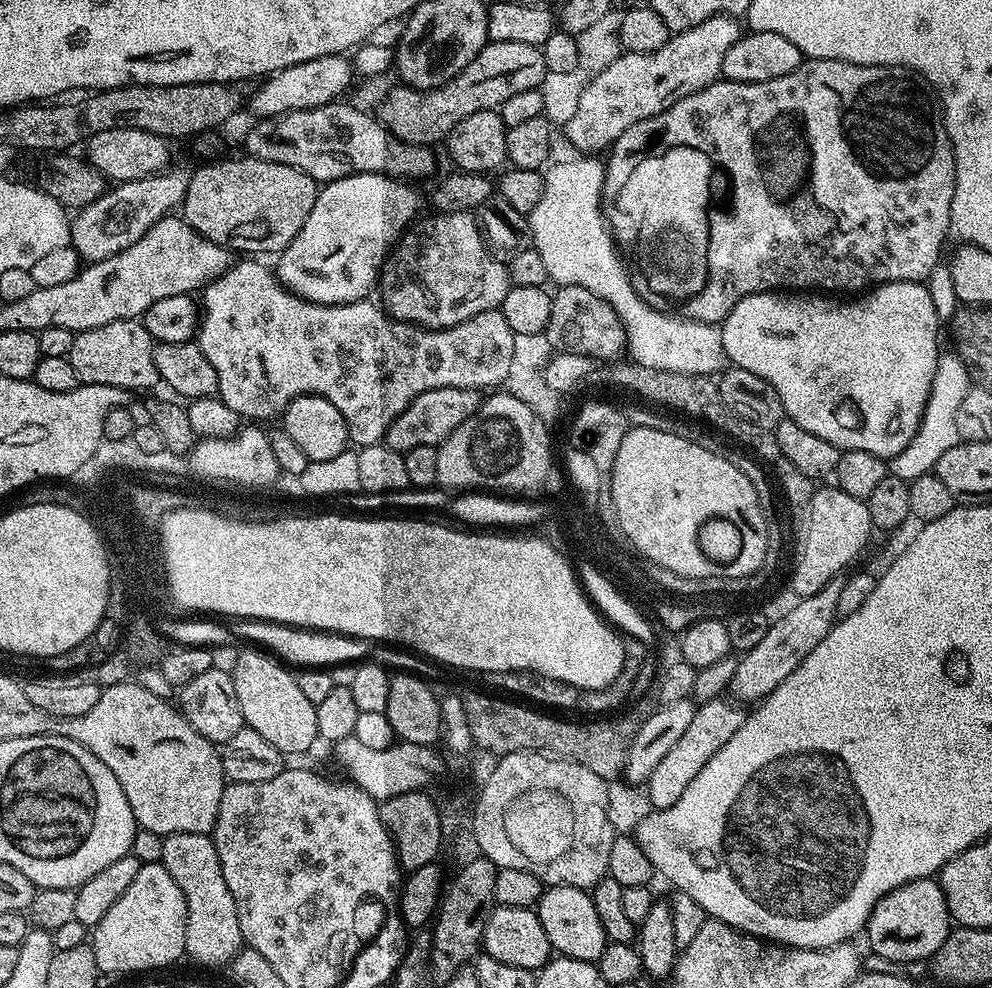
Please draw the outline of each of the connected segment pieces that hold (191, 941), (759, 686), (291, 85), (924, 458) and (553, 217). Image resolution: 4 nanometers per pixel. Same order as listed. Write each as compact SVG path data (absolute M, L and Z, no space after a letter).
M170 834L163 837L162 858L160 863L170 870L170 878L178 882L178 890L182 890L182 898L186 898L186 942L185 953L193 956L200 964L208 968L220 968L232 963L232 959L240 953L244 944L242 930L238 926L238 910L234 906L234 894L230 894L230 886L226 886L226 877L222 875L222 862L218 862L216 841L211 835L202 834Z
M840 578L826 582L826 586L818 590L818 594L801 597L788 606L793 608L785 607L769 623L762 642L758 642L754 650L743 653L737 659L734 678L730 678L728 687L731 699L737 702L765 700L775 688L782 686L782 682L786 682L786 678L790 678L790 674L794 674L794 670L798 670L800 663L806 659L806 654L810 654L810 650L814 650L814 646L818 646L818 642L826 638L826 634L836 623L838 597L842 594L843 585L844 580Z
M344 54L310 58L310 62L298 62L281 72L271 73L261 84L264 85L250 96L250 104L252 100L252 108L257 112L255 115L260 118L285 116L294 110L310 110L339 101L343 97L340 95L353 87L354 69L351 59Z
M948 350L941 354L934 370L934 382L930 386L922 422L918 426L914 438L910 438L906 450L891 457L891 475L906 481L929 475L935 469L938 458L942 458L942 454L946 454L946 450L961 443L958 434L958 406L962 403L962 398L966 398L966 394L973 387L966 366L960 361L960 357L956 355L955 351Z
M580 154L575 158L577 160L564 160L561 164L553 163L543 173L542 198L538 198L538 206L534 206L534 210L527 213L528 225L532 231L531 247L536 248L538 254L542 254L542 262L549 277L557 280L555 283L560 286L566 284L582 286L598 294L598 298L609 304L620 315L620 321L624 324L624 333L628 339L626 352L635 363L654 370L695 376L715 377L723 373L729 367L730 361L722 346L722 334L717 325L703 324L700 320L686 320L682 316L659 312L657 308L651 308L634 290L629 265L618 251L616 241L612 239L612 232L608 228L608 221L604 219L602 197L605 165L601 161L599 164L596 161L599 159L592 154Z

